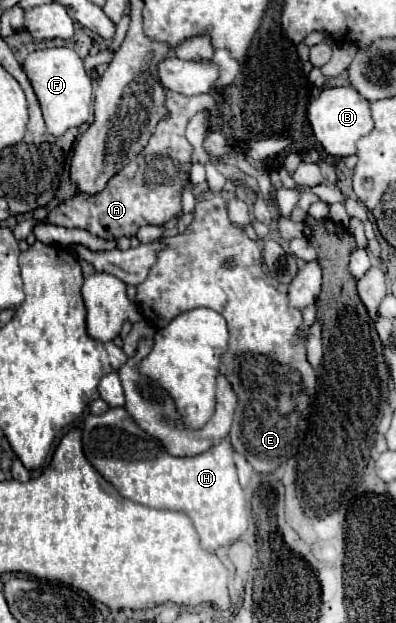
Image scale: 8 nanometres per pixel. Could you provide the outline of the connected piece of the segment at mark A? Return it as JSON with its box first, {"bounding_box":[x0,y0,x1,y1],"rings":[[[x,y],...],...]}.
{"bounding_box":[46,90,192,240],"rings":[[[166,90],[166,118],[158,122],[148,146],[144,152],[128,166],[124,166],[110,182],[100,196],[76,194],[70,202],[54,208],[46,222],[58,224],[64,228],[82,228],[90,234],[114,240],[120,236],[136,236],[138,228],[146,224],[166,224],[172,216],[182,214],[180,192],[188,180],[192,146],[188,144],[184,130],[192,118],[192,98]]]}

